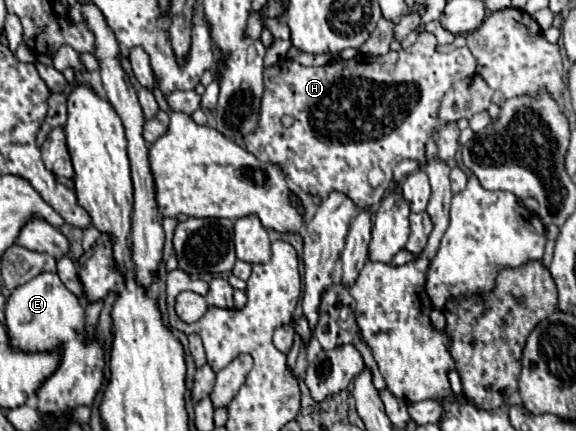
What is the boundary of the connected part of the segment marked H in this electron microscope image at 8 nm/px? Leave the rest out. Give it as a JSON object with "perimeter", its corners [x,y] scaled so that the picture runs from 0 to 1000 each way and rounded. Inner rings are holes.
{"perimeter":[[[729,74],[719,107],[691,121],[681,116],[667,130],[639,135],[625,125],[611,139],[587,139],[552,158],[535,158],[510,139],[486,139],[472,158],[458,162],[458,223],[448,292],[441,306],[424,316],[427,348],[451,371],[486,381],[503,422],[538,455],[563,459],[576,441],[590,441],[604,450],[622,483],[656,478],[681,422],[688,381],[705,367],[722,367],[736,381],[736,334],[757,302],[757,260],[778,200],[795,181],[826,172],[830,144],[809,107],[781,121],[760,121],[757,111],[757,84],[750,74]],[[490,269],[507,269],[510,292],[493,297]],[[646,390],[660,390],[667,399],[667,422],[656,436],[646,436],[639,422],[639,399]]]}

